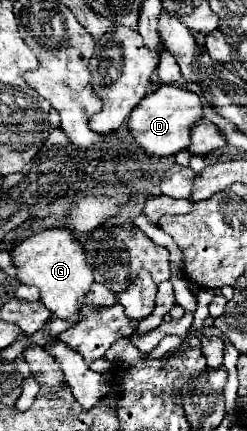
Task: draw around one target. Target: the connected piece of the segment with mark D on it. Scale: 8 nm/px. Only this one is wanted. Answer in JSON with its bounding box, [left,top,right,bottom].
[128,84,202,156]

